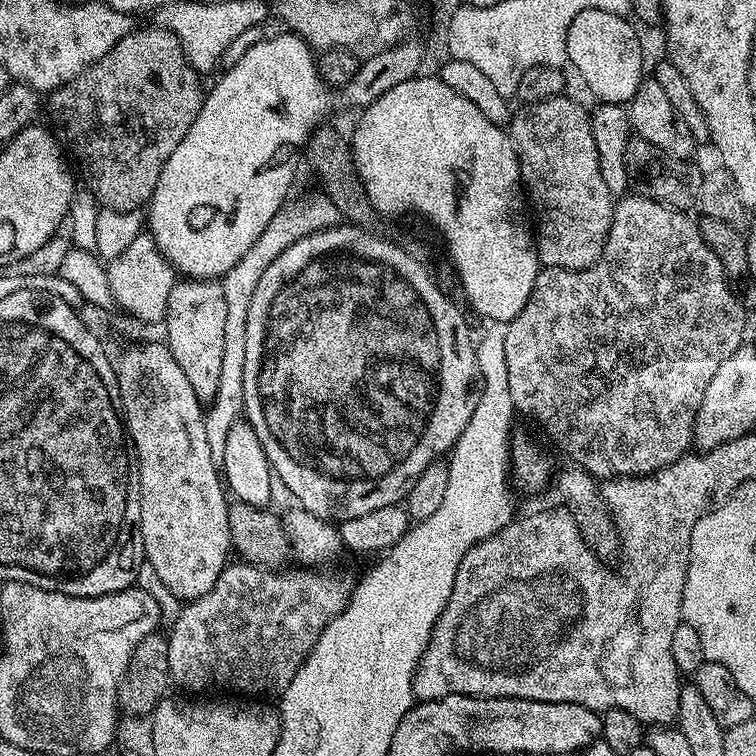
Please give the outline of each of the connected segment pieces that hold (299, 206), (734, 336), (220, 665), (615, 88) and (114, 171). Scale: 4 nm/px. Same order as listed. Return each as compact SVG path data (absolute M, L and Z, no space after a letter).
M325 194L302 197L301 200L289 199L270 218L270 226L262 230L258 242L234 262L234 266L222 278L226 294L226 350L222 354L222 382L218 386L218 394L207 405L204 413L206 426L206 442L210 442L212 457L220 461L222 450L226 450L226 434L230 434L230 426L241 419L244 410L244 371L246 370L246 314L250 314L250 298L254 298L254 289L262 279L262 272L270 267L270 262L286 250L286 246L294 246L298 238L306 238L318 230L332 228L341 223L342 217L330 198Z
M628 194L617 199L612 209L612 225L598 262L582 270L541 267L534 282L534 290L530 290L530 298L526 298L526 306L522 306L513 320L507 321L506 374L510 377L513 409L519 415L521 412L529 416L573 460L573 465L584 469L597 481L615 480L617 476L650 476L686 455L693 447L692 427L698 406L702 406L702 394L706 394L706 386L710 386L718 366L722 366L722 362L726 362L726 358L730 358L730 354L734 354L734 350L745 343L746 309L725 276L718 254L706 246L699 223L688 216L691 215L679 208L668 208L645 196Z
M229 563L218 582L214 582L210 594L191 601L190 606L181 607L184 609L177 614L172 629L166 632L172 680L189 688L192 694L220 692L216 694L235 694L240 698L283 696L322 630L347 606L350 595L350 584L336 576L323 576L308 568L291 568L269 570L256 564Z
M597 8L582 10L582 14L570 22L566 34L568 64L576 67L577 74L599 103L627 105L634 98L641 80L645 79L644 48L635 27L637 25L631 19Z
M137 27L130 34L126 34L126 38L122 38L118 42L118 46L114 46L114 50L110 50L110 54L106 54L106 58L98 58L98 62L94 62L74 78L70 78L61 88L55 88L46 100L46 116L48 112L49 118L52 119L53 125L51 124L51 127L54 129L55 135L61 145L70 153L71 159L73 161L76 159L80 163L81 173L79 172L79 175L82 180L82 175L84 175L84 180L88 183L85 184L87 191L95 194L96 201L100 203L101 209L128 212L143 209L147 205L154 194L154 186L158 186L158 178L162 174L162 166L166 166L166 158L170 158L170 154L174 154L178 142L182 142L182 138L186 138L186 130L190 130L190 126L194 126L194 118L198 118L198 114L204 105L206 92L203 87L200 89L201 73L197 72L192 63L188 61L182 42L169 28L151 27Z

